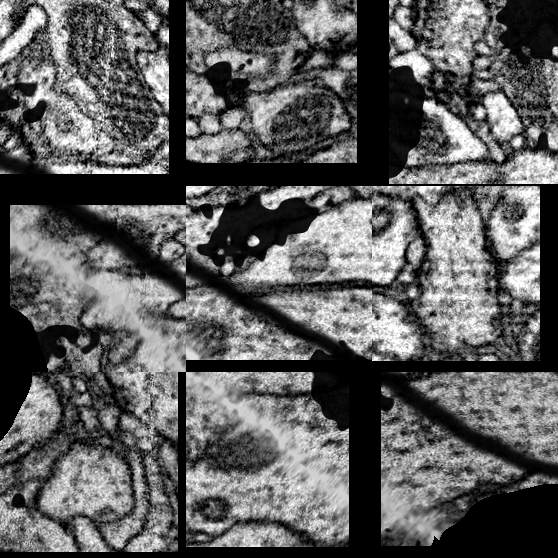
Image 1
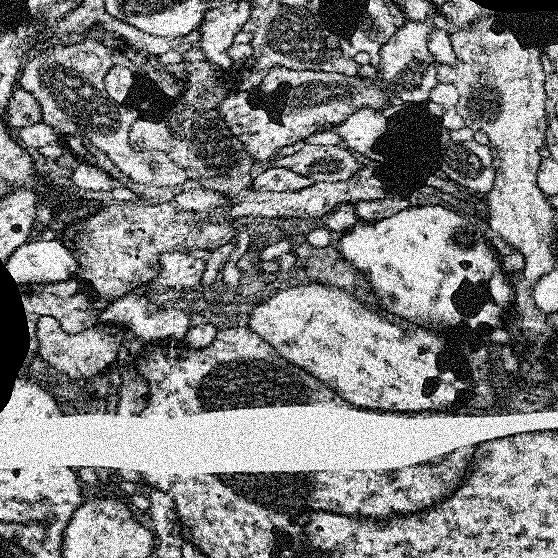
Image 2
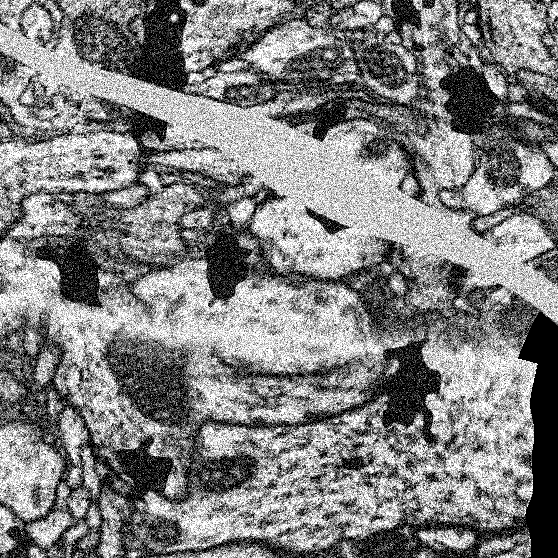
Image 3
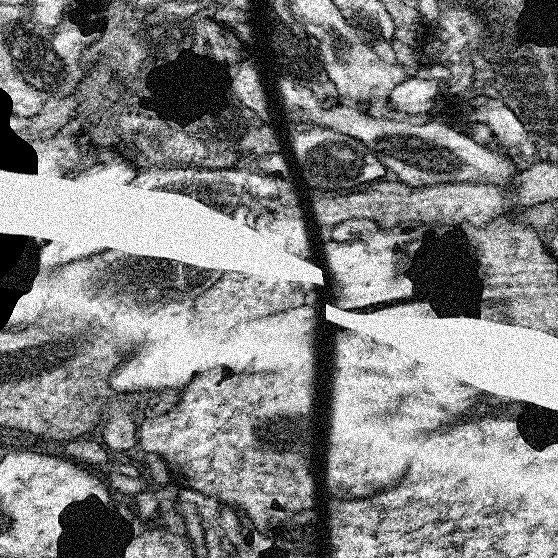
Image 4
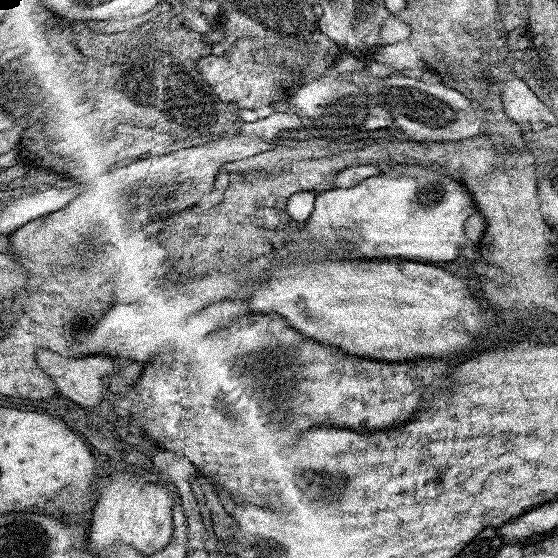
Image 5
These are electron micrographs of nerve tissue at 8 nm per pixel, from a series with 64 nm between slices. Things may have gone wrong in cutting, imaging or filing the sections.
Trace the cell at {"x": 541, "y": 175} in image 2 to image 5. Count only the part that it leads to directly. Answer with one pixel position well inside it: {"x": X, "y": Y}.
{"x": 519, "y": 102}

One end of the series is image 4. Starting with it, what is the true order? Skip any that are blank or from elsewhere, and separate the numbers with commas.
4, 1, 5, 3, 2

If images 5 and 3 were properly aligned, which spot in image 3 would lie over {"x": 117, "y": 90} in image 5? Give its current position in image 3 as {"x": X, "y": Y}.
{"x": 67, "y": 41}

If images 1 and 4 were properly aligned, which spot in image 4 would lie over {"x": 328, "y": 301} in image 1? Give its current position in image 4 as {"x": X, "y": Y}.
{"x": 344, "y": 341}

